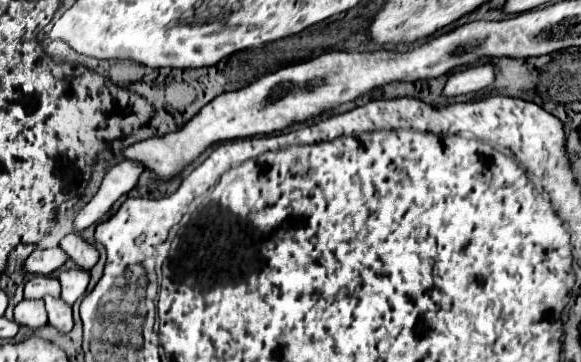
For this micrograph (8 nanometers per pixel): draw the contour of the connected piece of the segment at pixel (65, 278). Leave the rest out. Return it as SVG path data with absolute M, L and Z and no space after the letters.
M72 268L72 270L62 270L58 274L58 280L62 284L62 300L68 304L74 304L88 288L90 282L90 272L82 268Z

